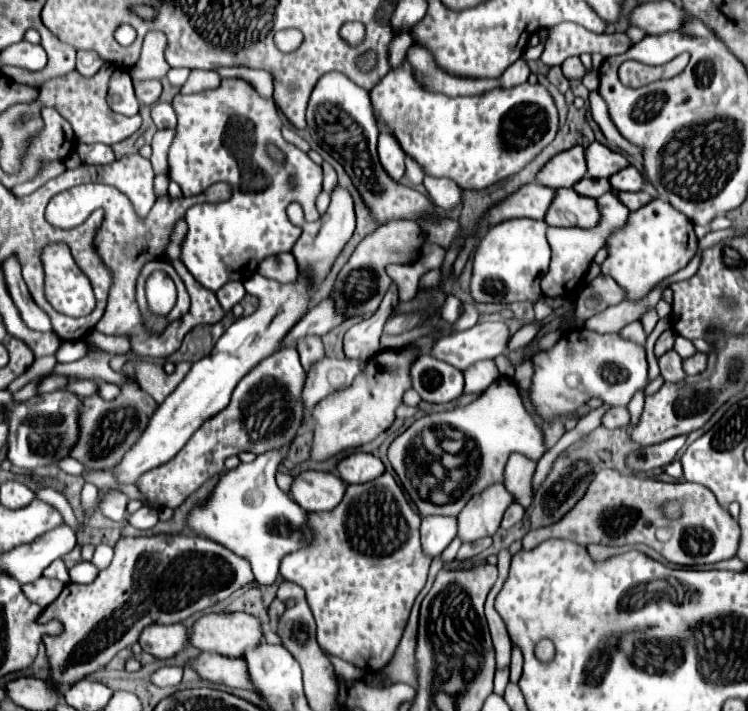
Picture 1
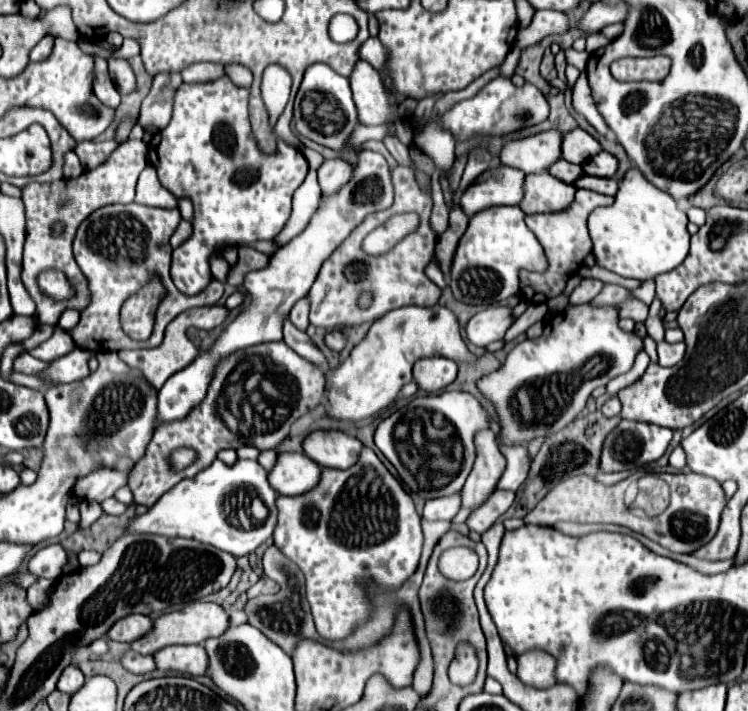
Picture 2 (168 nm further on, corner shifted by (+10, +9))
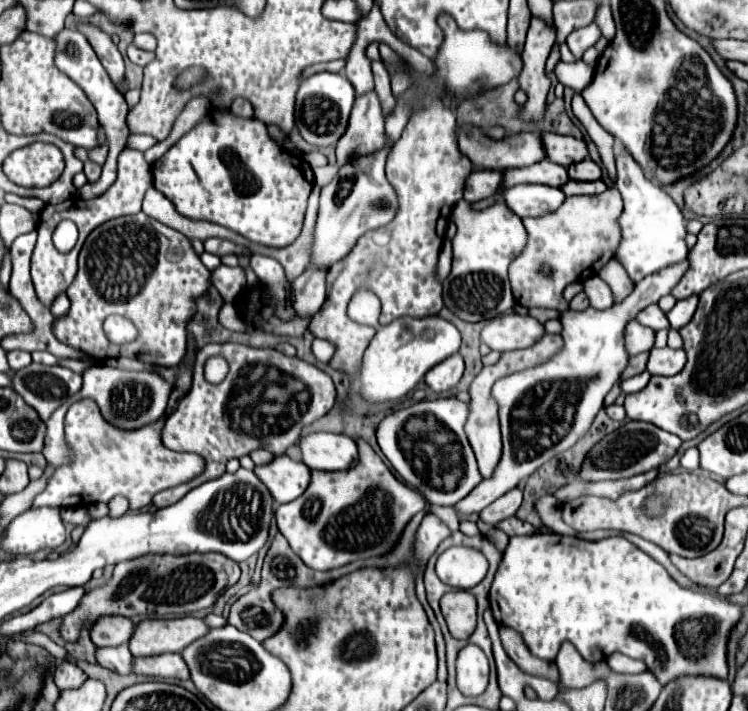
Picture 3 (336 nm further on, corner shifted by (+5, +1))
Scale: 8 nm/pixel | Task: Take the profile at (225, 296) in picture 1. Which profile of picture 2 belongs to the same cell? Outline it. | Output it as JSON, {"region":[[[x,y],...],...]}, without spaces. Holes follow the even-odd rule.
{"region":[[[214,251],[212,255],[210,255],[210,271],[212,271],[212,275],[218,279],[218,281],[226,281],[226,275],[228,275],[228,271],[230,271],[230,265],[226,263],[226,259],[222,257],[222,253],[220,251]]]}

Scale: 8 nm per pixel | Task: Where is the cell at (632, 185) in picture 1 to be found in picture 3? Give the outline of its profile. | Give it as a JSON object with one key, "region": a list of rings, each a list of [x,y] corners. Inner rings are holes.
{"region":[[[585,159],[585,161],[569,167],[569,177],[575,181],[599,181],[601,173],[603,173],[601,167],[597,163],[593,163],[591,159]]]}

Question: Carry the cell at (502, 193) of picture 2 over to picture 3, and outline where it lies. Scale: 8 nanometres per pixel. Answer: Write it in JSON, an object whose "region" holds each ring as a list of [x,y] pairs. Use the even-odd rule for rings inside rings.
{"region":[[[475,169],[463,189],[463,197],[469,203],[483,201],[499,193],[503,187],[503,173],[501,171],[491,171],[491,169]]]}

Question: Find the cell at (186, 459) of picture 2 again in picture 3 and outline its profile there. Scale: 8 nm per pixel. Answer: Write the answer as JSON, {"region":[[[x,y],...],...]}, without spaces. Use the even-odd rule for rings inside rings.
{"region":[[[85,399],[73,403],[65,417],[65,443],[71,463],[55,469],[45,489],[33,499],[31,507],[85,507],[93,503],[109,503],[113,497],[123,495],[131,501],[131,509],[141,509],[151,503],[155,493],[191,481],[203,471],[205,461],[197,453],[175,453],[163,447],[163,421],[165,419],[129,433],[109,425],[101,417],[95,401]]]}

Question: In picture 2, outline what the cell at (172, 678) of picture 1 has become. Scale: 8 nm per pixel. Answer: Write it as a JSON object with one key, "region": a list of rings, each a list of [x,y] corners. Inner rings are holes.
{"region":[[[132,649],[122,653],[120,665],[124,665],[124,669],[128,669],[132,673],[150,673],[150,671],[154,671],[154,659],[138,655]]]}

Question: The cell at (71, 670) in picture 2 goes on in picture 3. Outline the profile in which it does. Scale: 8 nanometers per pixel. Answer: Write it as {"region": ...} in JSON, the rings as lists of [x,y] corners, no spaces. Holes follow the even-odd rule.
{"region":[[[65,661],[63,665],[55,667],[55,685],[61,691],[65,691],[65,689],[77,689],[85,681],[87,681],[85,673],[81,673],[81,669],[75,663],[71,663],[71,661]]]}

